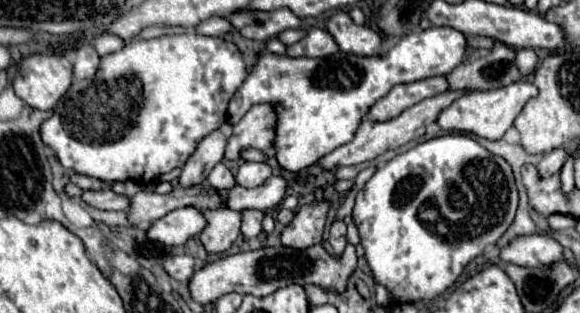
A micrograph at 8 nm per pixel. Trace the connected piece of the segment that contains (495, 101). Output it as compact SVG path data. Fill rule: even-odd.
M517 80L509 86L503 86L499 90L485 90L485 92L471 92L469 96L463 96L455 100L447 110L439 114L437 124L443 130L461 130L461 132L473 132L487 140L501 140L507 128L513 126L513 120L517 118L519 110L527 104L527 100L537 96L537 86L527 80Z

